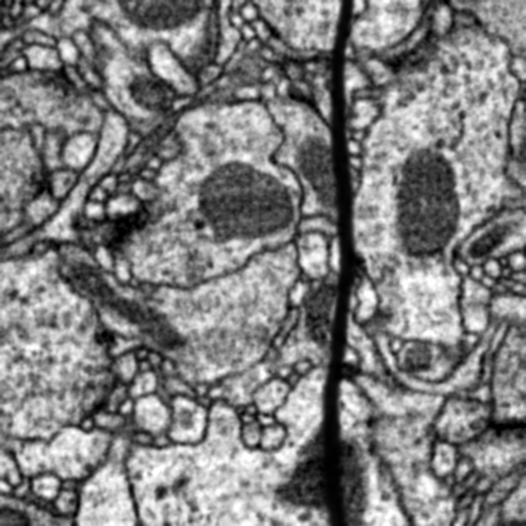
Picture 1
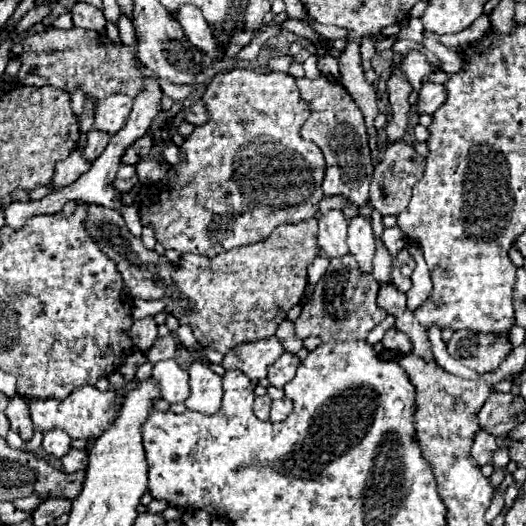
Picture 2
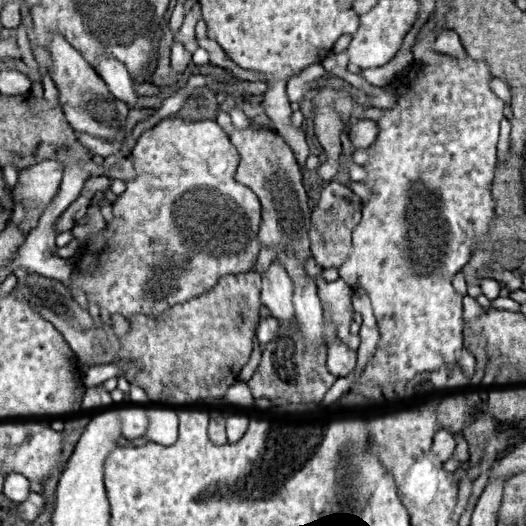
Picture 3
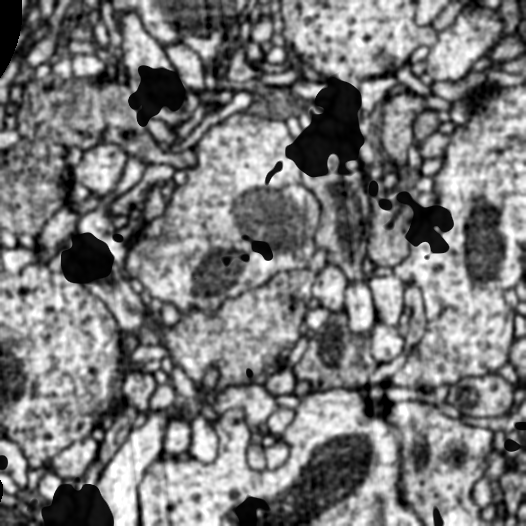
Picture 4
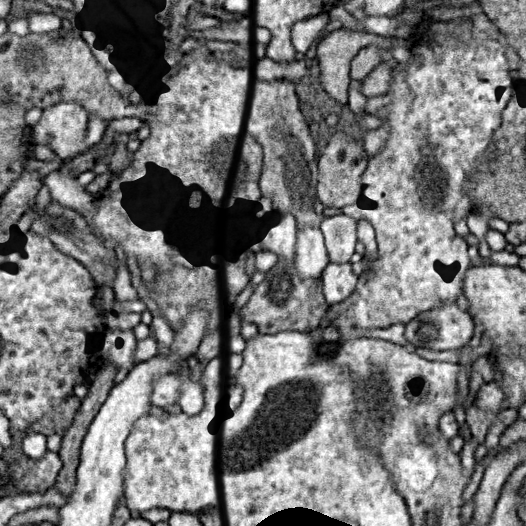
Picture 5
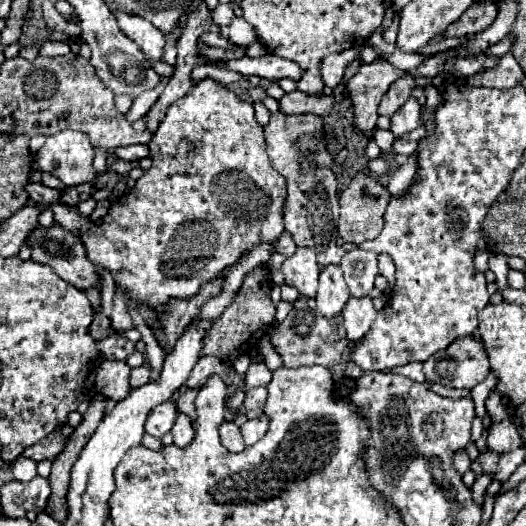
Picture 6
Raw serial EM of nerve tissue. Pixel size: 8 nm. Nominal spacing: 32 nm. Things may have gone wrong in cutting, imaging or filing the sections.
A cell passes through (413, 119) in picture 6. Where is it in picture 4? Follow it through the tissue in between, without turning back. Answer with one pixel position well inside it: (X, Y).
(433, 147)

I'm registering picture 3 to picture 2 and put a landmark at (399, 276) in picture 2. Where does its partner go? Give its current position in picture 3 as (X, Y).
(347, 335)

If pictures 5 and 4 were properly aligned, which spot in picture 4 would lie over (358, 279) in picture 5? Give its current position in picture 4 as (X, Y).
(406, 340)

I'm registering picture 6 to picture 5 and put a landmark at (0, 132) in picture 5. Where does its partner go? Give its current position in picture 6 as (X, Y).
(7, 157)

